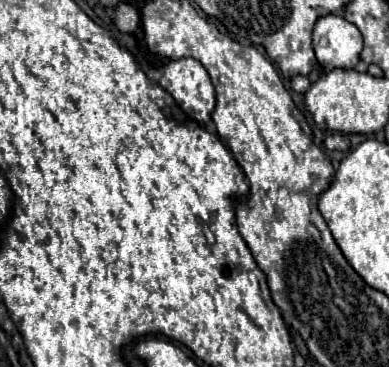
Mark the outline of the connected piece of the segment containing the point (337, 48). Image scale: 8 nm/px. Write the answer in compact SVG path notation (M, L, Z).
M322 16L314 26L314 52L322 68L352 70L360 60L362 34L342 16Z

